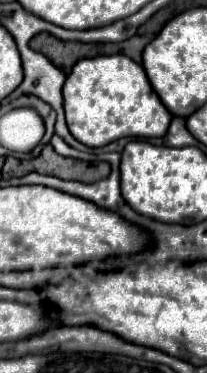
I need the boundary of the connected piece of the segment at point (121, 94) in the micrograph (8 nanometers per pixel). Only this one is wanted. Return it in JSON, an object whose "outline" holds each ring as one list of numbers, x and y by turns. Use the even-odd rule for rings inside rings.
{"outline":[[114,54,114,56,96,56,96,58,84,58,78,60,66,78,64,84,64,110,66,110,66,124,72,136,78,142,84,142,90,148,100,148,106,146,122,136,164,136,172,114,168,108,160,102,158,94,152,90,152,84,148,82,144,68,136,64,132,58,124,54]]}

